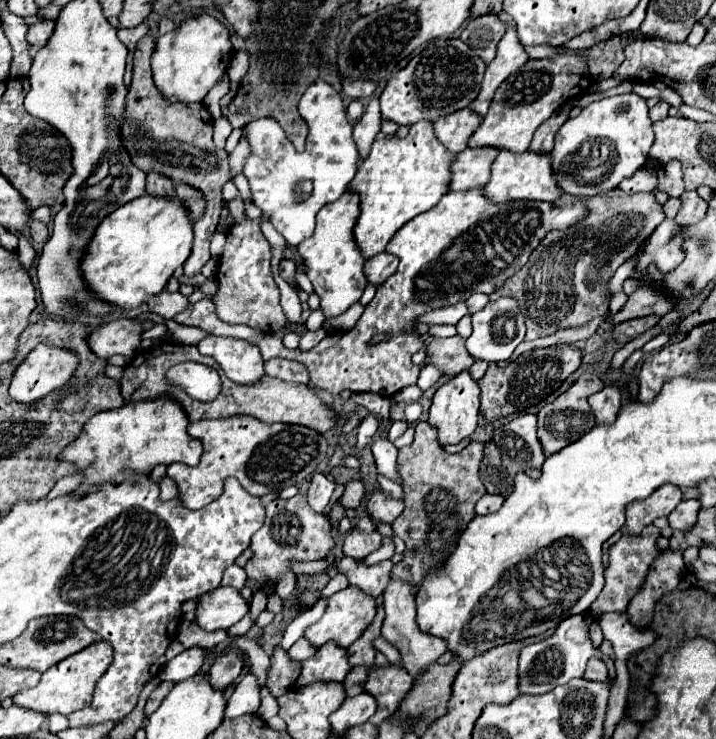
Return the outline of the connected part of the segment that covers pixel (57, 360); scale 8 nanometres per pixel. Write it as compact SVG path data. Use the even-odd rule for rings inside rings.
M38 345L28 353L28 357L22 361L22 365L16 369L14 379L10 383L10 395L18 403L34 403L52 391L58 391L70 383L78 369L78 357L74 351L62 349L62 347L50 347L50 345Z

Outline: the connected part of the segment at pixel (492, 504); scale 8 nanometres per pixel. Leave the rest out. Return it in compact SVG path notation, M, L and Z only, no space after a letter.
M484 495L478 503L476 503L476 513L478 515L488 515L488 513L494 513L502 507L504 503L504 497L502 495Z

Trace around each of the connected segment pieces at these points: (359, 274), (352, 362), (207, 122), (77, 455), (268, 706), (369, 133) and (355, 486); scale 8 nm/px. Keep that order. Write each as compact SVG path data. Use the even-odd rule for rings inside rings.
M346 191L338 201L324 205L316 217L316 231L312 237L298 245L298 253L308 265L308 279L314 285L314 293L320 297L320 307L324 309L326 319L344 313L352 303L356 303L366 287L364 265L366 257L358 249L354 239L354 227L360 217L360 197L356 191Z
M482 187L480 189L470 189L470 191L450 191L446 193L438 205L434 205L430 211L414 217L408 221L386 245L388 253L394 253L400 257L400 265L394 275L390 275L378 289L376 297L366 305L362 317L350 331L332 331L328 333L316 347L304 351L304 349L286 349L282 339L272 335L272 333L262 333L254 327L248 325L230 325L224 323L216 317L215 305L208 299L196 301L192 307L182 311L180 315L174 317L174 321L182 325L194 325L200 327L212 335L228 335L228 337L238 337L254 343L264 361L272 357L284 357L284 359L294 359L306 365L310 371L310 383L322 391L328 391L332 395L342 393L344 389L350 389L354 393L378 393L382 397L392 397L406 385L416 385L418 375L420 375L420 365L412 363L412 355L424 347L422 337L414 331L416 319L422 317L424 313L432 309L442 309L450 307L454 303L466 301L472 293L486 293L490 295L494 289L498 289L508 277L512 277L522 265L526 265L530 253L540 245L540 241L546 237L546 233L554 229L568 229L570 225L582 221L586 215L584 201L576 201L568 207L556 207L554 203L544 203L544 201L510 201L506 205L494 205L492 201L486 201L482 197ZM376 335L386 335L384 341L372 343L372 337Z
M150 35L138 41L134 53L134 77L126 97L126 119L122 121L122 141L134 161L134 165L142 171L156 171L172 181L182 181L202 189L206 195L206 213L200 221L194 223L194 245L190 259L184 263L184 275L196 277L200 269L210 261L210 239L218 227L220 211L224 207L222 187L232 181L228 153L218 149L212 143L212 115L208 113L204 103L174 103L166 101L158 87L154 87L154 79L150 73L150 57L154 51L154 39Z
M158 397L158 401L138 401L134 405L122 405L112 411L96 413L82 429L78 439L62 451L64 461L78 463L78 469L86 471L86 479L76 489L76 493L86 495L98 489L104 481L118 481L120 469L130 467L134 473L150 473L154 465L170 465L174 461L186 465L198 465L202 455L202 443L186 435L186 413L174 405L168 397Z
M265 693L261 698L261 704L257 711L257 715L264 719L264 721L268 721L271 717L277 715L279 712L279 705L277 700L270 694Z
M374 97L368 103L364 115L354 125L354 143L360 153L360 163L368 157L378 131L380 131L380 107L378 107L378 97Z
M352 479L350 483L346 483L344 495L340 497L340 499L342 499L342 505L344 505L346 509L352 509L352 507L356 509L356 507L360 507L362 501L364 501L364 493L366 493L364 483L362 483L360 479Z

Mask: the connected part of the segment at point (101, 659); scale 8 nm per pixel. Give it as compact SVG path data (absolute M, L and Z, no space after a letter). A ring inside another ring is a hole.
M98 641L98 643L82 649L82 653L74 653L74 657L66 657L66 661L52 665L46 673L42 673L42 679L36 687L16 693L14 703L22 705L26 709L46 713L46 715L50 715L50 713L68 715L76 709L82 709L82 707L90 705L90 701L94 697L94 685L98 683L98 677L102 677L102 673L110 667L112 657L114 657L114 653L110 653L110 645L106 645L106 641Z

